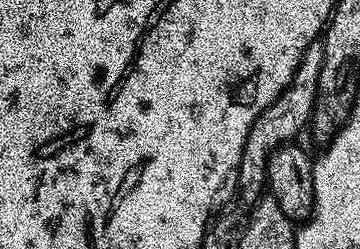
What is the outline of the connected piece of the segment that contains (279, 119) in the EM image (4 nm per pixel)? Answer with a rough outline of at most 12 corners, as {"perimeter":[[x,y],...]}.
{"perimeter":[[321,42],[304,49],[280,97],[256,117],[238,181],[254,208],[267,190],[270,152],[297,140],[320,103]]}

